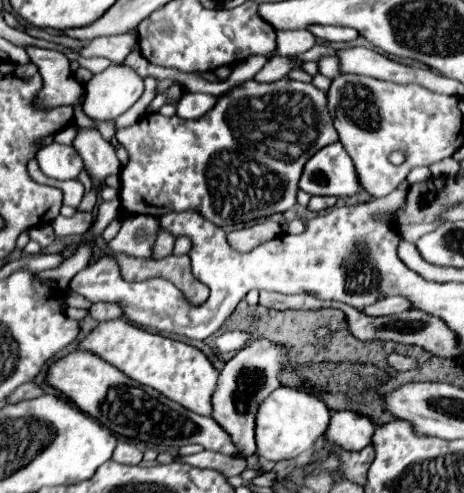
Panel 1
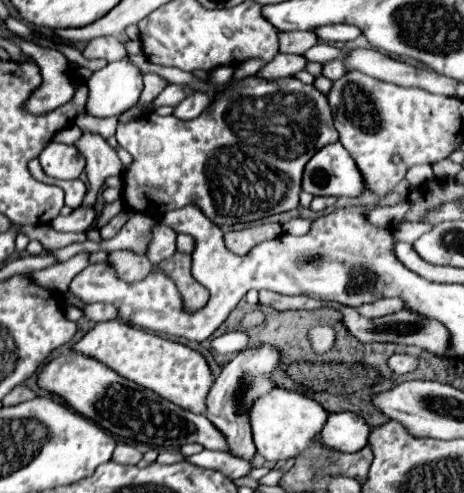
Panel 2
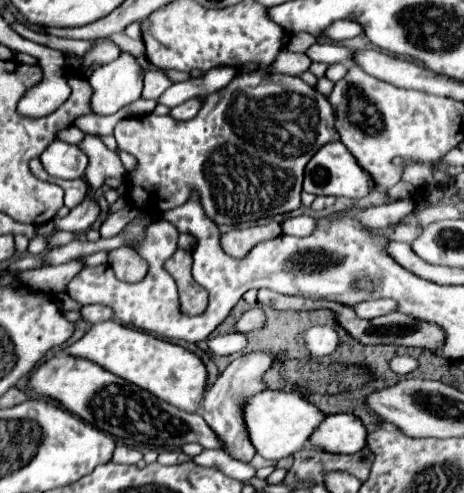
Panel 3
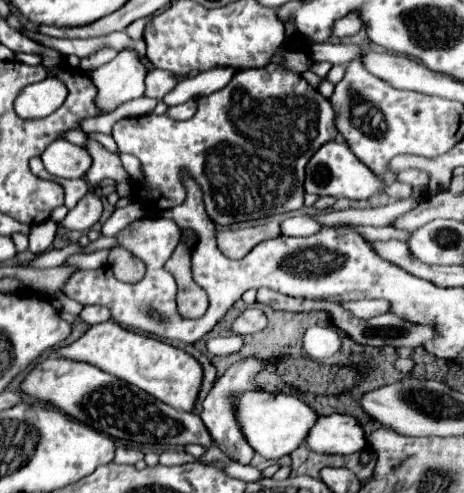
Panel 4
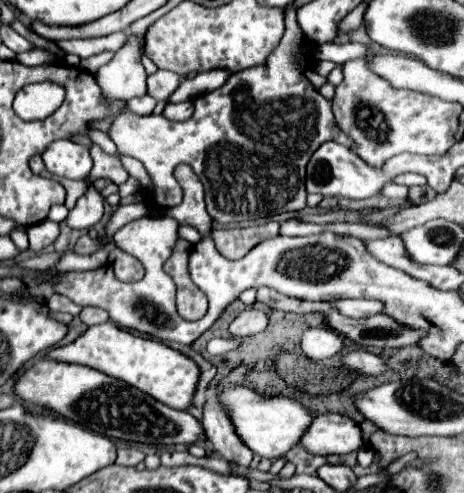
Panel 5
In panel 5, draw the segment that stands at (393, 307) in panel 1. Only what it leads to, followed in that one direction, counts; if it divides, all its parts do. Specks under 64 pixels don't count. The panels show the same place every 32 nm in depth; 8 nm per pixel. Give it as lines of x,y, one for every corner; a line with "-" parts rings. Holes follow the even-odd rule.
336,300
332,302
340,312
352,318
370,318
384,312
384,304
378,300

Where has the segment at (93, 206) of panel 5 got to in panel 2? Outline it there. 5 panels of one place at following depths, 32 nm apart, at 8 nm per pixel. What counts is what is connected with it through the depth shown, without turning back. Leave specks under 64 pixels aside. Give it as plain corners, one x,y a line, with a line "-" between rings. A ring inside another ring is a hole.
76,208
70,216
58,216
56,220
52,220
52,228
56,232
86,232
94,226
96,220
96,212
94,208

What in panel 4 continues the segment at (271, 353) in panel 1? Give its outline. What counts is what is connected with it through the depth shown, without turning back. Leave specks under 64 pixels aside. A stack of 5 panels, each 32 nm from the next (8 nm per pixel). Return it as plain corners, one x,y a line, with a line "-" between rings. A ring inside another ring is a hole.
250,356
250,358
244,358
244,360
238,360
234,362
226,372
224,376
220,376
216,380
216,384
212,386
212,390
208,392
208,396
204,398
202,402
202,420
206,424
206,428
212,432
212,438
216,442
216,446
232,460
236,462
242,462
242,464
250,464
252,456
254,456
254,450
250,448
250,444
246,442
242,430
240,430
240,424
236,420
236,406
234,406
234,396
240,394
240,392
254,392
258,390
256,386
256,374
260,374
264,368
266,368
268,360
266,358
256,358
256,356

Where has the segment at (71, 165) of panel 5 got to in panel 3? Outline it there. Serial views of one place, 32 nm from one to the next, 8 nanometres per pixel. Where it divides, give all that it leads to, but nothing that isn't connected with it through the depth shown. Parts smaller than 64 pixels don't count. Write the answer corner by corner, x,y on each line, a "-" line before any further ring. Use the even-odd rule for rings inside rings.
54,140
40,154
40,162
50,176
64,178
64,180
74,180
74,178
80,178
84,174
88,158
84,156
84,152
80,152
78,146

